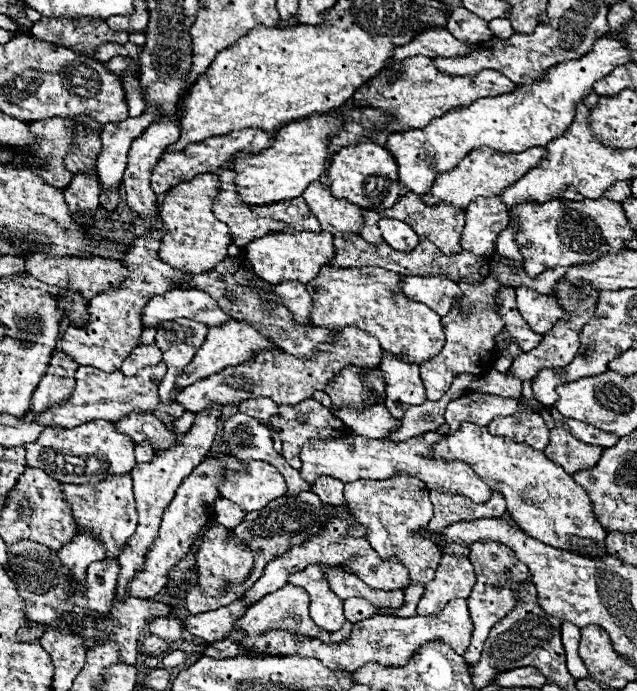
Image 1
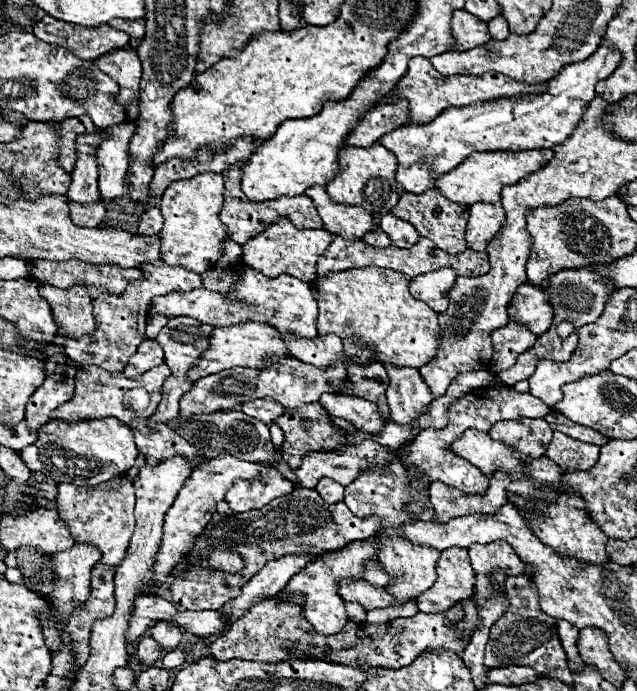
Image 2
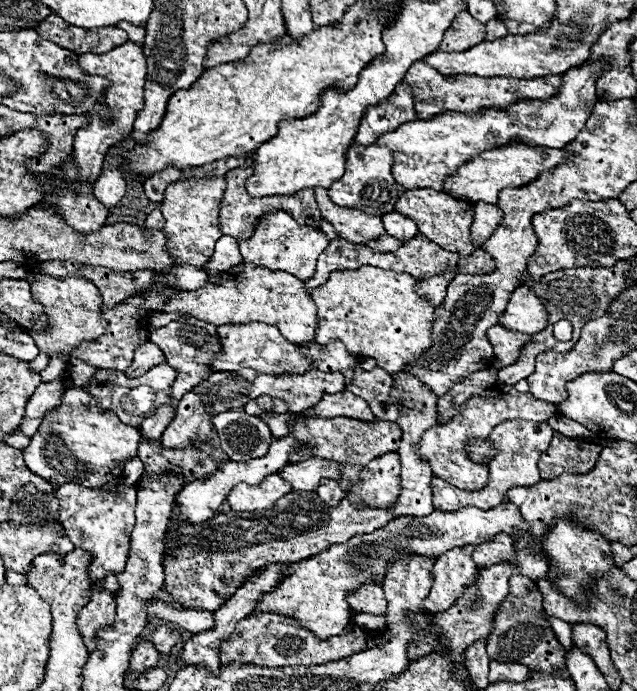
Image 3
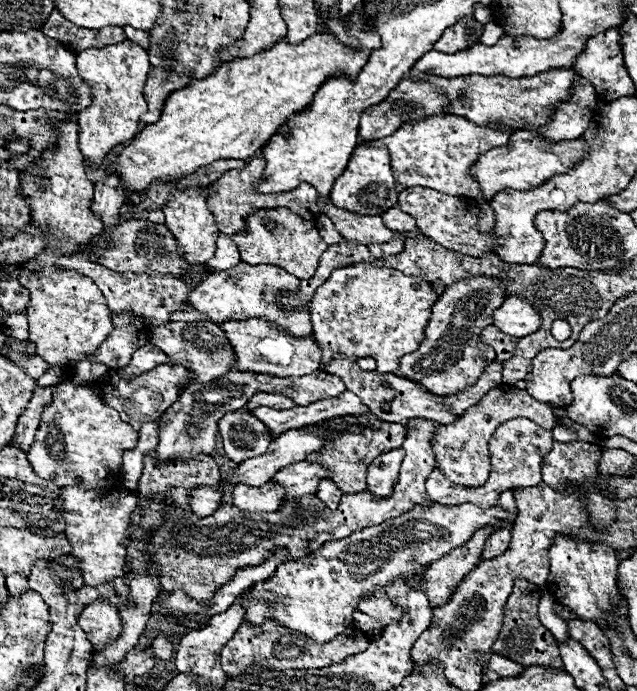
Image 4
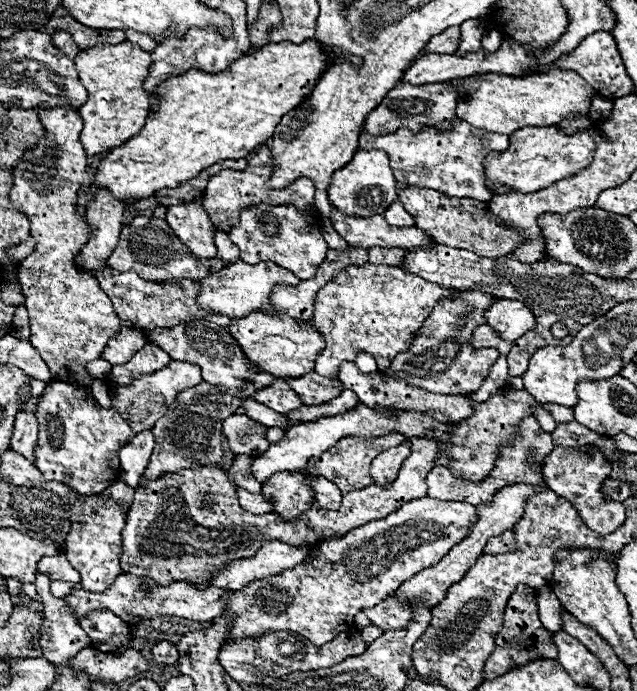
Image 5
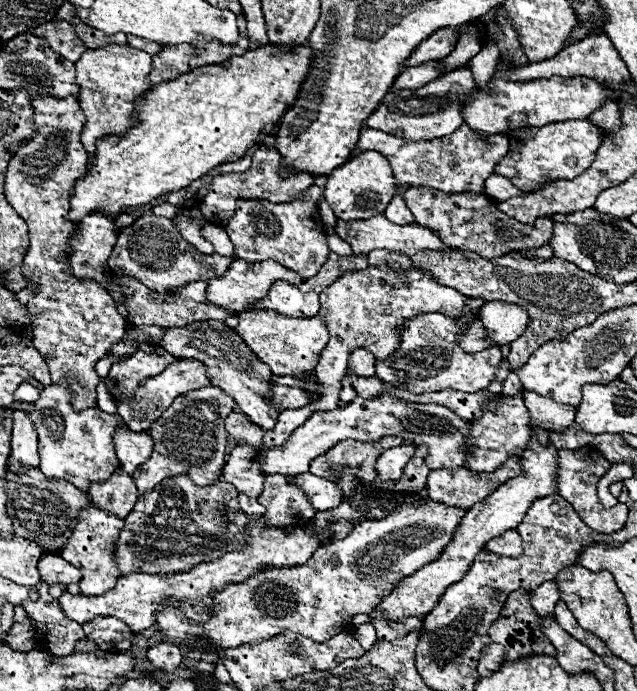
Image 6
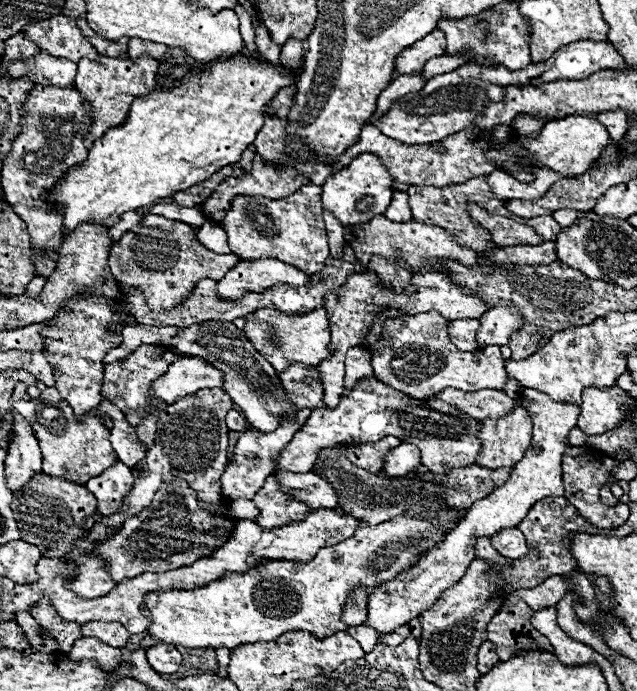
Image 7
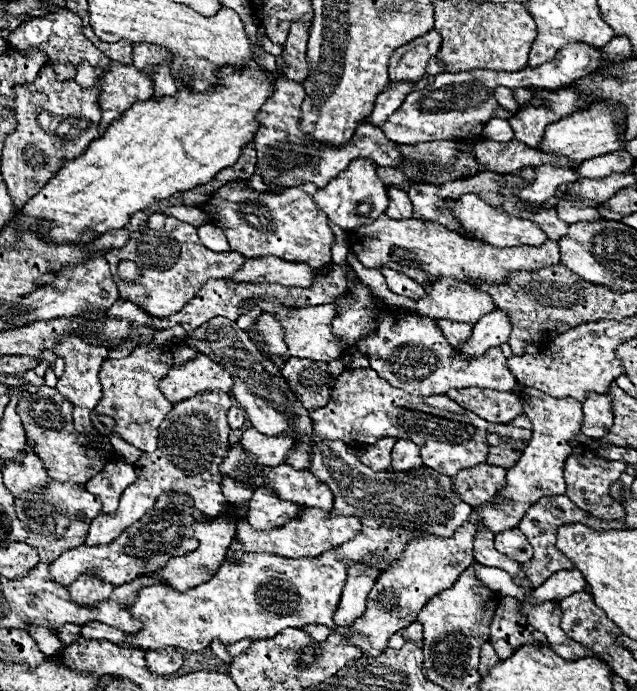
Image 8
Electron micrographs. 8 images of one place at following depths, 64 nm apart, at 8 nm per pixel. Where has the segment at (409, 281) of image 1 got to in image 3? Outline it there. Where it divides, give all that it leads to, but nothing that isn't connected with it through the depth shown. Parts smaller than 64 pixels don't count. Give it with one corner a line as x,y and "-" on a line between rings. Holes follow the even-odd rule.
440,274
440,276
432,276
426,280
420,280
416,292
424,298
428,298
432,302
432,306
440,306
444,302
446,296
446,286
452,280
454,274

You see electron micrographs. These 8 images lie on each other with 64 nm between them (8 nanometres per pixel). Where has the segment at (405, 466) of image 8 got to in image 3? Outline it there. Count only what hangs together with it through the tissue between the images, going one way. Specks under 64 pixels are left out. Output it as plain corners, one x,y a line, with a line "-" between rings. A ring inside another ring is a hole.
388,452
374,458
362,470
358,486
348,494
352,502
364,502
374,508
388,508
396,502
400,492
400,456

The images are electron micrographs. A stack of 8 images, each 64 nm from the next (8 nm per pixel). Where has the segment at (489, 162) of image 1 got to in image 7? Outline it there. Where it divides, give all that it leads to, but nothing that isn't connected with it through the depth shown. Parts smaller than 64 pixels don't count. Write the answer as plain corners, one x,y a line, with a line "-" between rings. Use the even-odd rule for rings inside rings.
574,114
574,116
566,116
562,120
552,120
552,122
544,124
538,138
526,138
526,136
520,136
514,132
512,140
516,140
518,144
520,142
524,144
524,148
532,154
534,166
546,166
550,170
570,174
570,176
584,174
588,170
588,164
598,160
600,152
604,152
612,142
606,126
598,122
596,114
586,114
586,116

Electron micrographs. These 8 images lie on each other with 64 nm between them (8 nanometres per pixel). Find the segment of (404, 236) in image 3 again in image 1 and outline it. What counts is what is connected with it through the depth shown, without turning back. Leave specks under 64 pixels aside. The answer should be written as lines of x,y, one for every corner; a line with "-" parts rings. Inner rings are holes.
380,218
378,226
380,226
380,232
382,232
386,244
390,244
392,248
396,248
400,252
410,252
416,248
418,236
408,224
394,220
394,218

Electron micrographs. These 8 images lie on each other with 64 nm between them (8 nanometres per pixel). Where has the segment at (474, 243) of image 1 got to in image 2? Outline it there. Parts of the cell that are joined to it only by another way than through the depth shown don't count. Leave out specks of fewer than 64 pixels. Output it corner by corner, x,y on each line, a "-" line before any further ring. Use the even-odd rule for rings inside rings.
478,202
470,206
470,220
466,228
468,246
476,252
486,252
488,240
496,236
496,232
504,224
504,208
500,202
488,204

